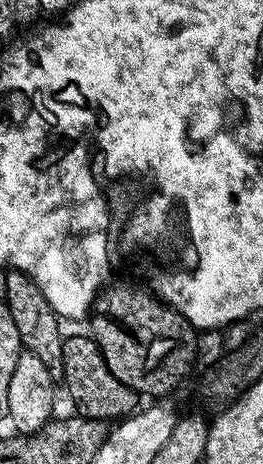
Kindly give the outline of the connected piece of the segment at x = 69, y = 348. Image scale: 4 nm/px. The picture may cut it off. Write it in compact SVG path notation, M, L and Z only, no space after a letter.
M91 335L67 337L62 350L62 366L64 367L63 387L68 387L68 396L77 413L87 416L89 420L116 422L137 411L138 393L130 386L118 382L114 374L110 374L110 366L106 366L106 358L102 358L102 350L96 345Z

